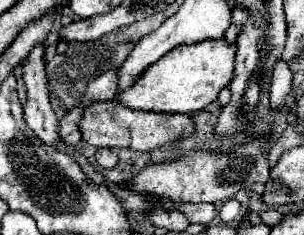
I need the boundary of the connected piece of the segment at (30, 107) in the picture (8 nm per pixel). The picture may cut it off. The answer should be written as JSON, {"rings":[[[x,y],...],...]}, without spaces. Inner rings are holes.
{"rings":[[[39,45],[39,47],[35,47],[29,55],[27,55],[27,59],[23,61],[23,81],[25,81],[25,87],[27,87],[27,99],[25,99],[25,103],[23,103],[23,119],[27,121],[27,127],[31,129],[31,131],[35,131],[45,143],[49,143],[49,145],[53,145],[57,151],[65,151],[65,153],[71,153],[77,161],[79,161],[79,165],[83,167],[83,171],[89,175],[89,179],[93,179],[95,183],[105,183],[103,181],[103,175],[99,175],[91,165],[89,165],[89,161],[75,149],[75,147],[63,147],[61,145],[61,141],[57,139],[57,115],[55,115],[55,111],[53,111],[53,107],[51,107],[51,103],[49,103],[49,89],[47,89],[47,77],[45,77],[45,67],[43,67],[43,47]]]}

